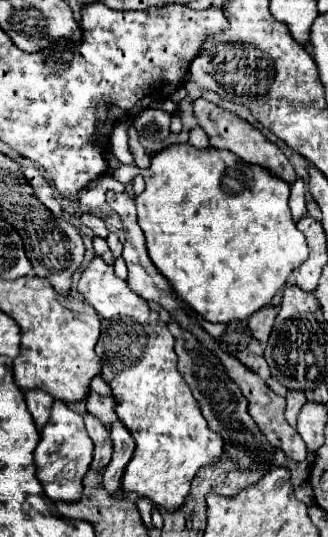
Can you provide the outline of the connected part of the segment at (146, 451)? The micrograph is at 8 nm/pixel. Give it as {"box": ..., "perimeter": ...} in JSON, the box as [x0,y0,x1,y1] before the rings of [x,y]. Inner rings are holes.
{"box":[78,256,224,512],"perimeter":[[[98,256],[86,266],[78,282],[78,292],[100,316],[102,330],[96,354],[102,362],[102,378],[114,392],[120,422],[128,426],[136,442],[132,460],[124,470],[122,492],[136,492],[156,508],[178,512],[196,472],[222,456],[224,440],[208,428],[198,402],[176,370],[174,336],[148,336],[146,324],[152,312],[148,302],[136,296],[128,288],[128,282],[120,280],[114,268]]]}

